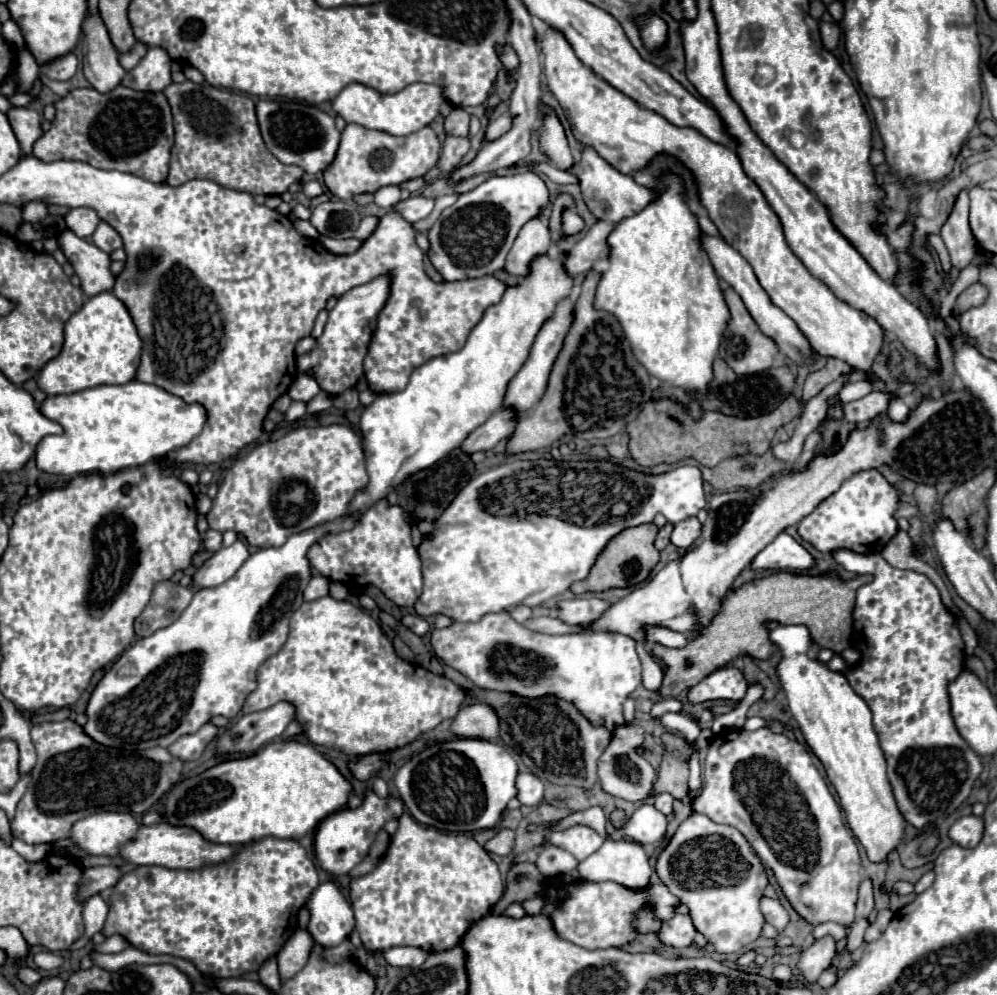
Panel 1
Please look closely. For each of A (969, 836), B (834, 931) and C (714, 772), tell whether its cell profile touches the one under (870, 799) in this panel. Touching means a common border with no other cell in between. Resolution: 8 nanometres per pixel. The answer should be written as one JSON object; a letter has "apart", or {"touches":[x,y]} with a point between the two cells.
{"A":"apart","B":"apart","C":{"touches":[845,821]}}

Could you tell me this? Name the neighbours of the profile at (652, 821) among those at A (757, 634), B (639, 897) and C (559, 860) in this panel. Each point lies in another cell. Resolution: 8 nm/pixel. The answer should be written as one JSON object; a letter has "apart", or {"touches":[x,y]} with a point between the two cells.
{"A":"apart","B":"apart","C":"apart"}

